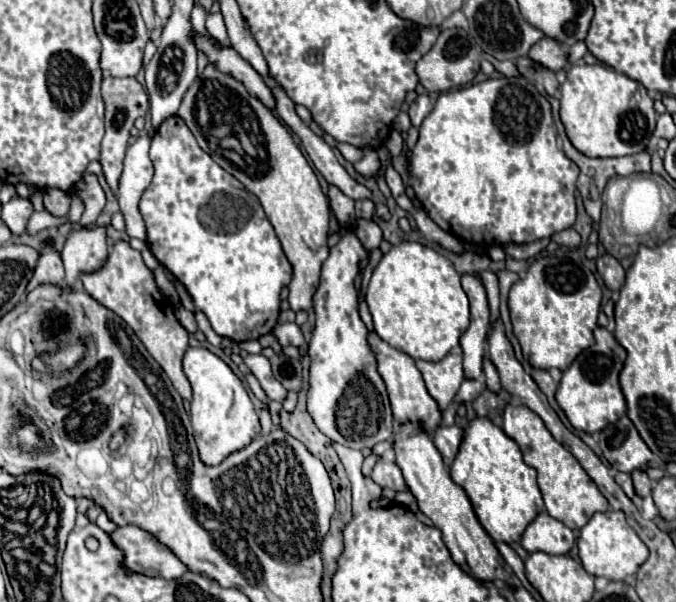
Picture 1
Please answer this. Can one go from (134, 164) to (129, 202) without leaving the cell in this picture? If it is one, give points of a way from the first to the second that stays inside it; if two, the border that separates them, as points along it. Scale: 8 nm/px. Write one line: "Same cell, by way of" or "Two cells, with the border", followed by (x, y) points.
Same cell, by way of (128, 181)

